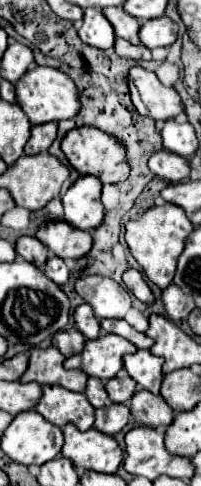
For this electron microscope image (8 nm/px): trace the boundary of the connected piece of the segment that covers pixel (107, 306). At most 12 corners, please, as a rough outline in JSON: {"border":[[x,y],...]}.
{"border":[[81,277],[75,291],[97,319],[123,319],[127,289],[109,277]]}

